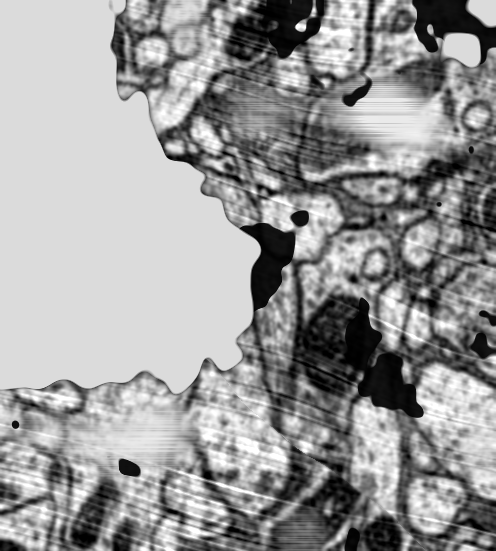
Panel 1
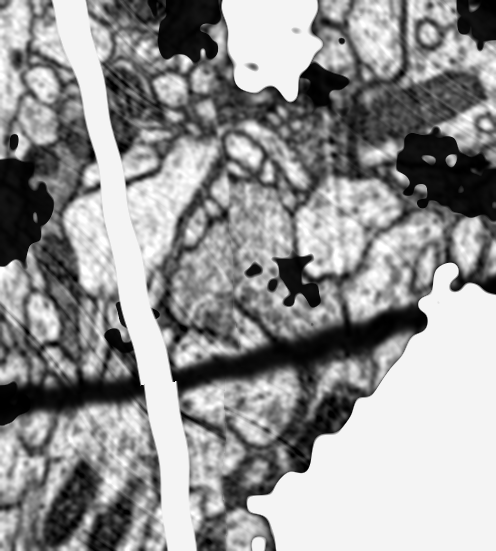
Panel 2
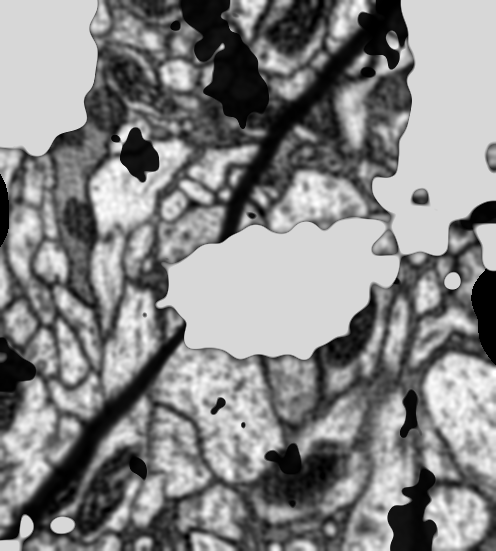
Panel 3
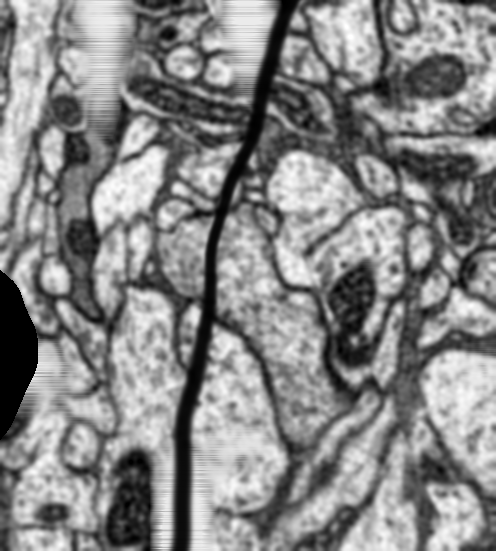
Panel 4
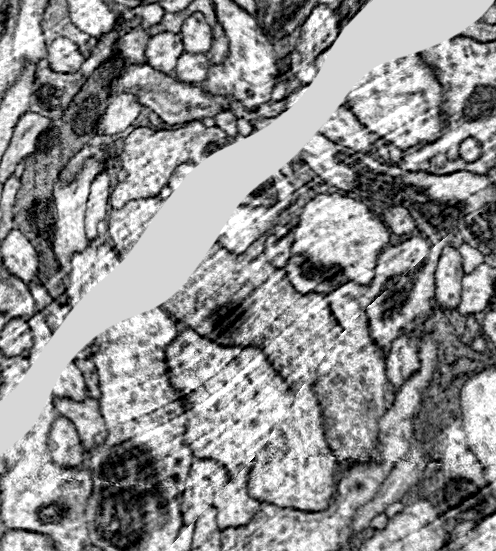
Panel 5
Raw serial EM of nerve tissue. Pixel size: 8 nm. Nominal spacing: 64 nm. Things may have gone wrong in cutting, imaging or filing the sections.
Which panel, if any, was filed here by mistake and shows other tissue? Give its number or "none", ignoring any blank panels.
none

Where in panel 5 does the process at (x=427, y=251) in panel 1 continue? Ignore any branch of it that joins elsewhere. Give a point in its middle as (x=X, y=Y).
(x=449, y=272)

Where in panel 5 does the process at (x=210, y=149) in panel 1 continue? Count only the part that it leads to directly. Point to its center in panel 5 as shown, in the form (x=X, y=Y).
(x=239, y=229)

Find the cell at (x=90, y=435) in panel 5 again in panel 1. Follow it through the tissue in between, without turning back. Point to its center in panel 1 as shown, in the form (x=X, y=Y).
(x=57, y=395)

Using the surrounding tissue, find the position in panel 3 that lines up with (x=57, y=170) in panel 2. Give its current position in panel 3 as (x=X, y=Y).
(x=80, y=138)

